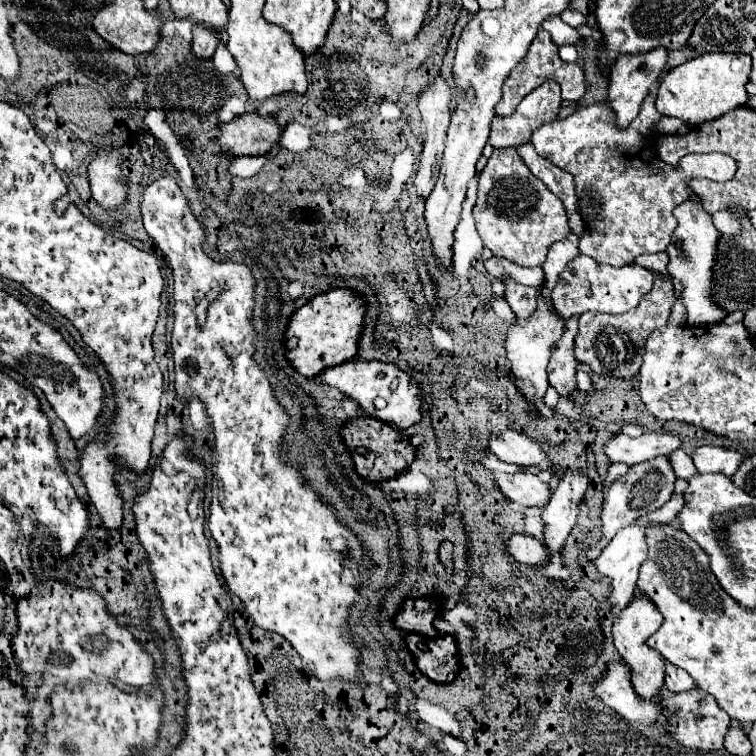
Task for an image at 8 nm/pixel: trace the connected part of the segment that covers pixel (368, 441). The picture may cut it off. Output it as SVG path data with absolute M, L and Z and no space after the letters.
M366 415L348 419L340 427L340 439L344 441L344 445L352 457L354 471L368 483L378 483L378 481L396 477L416 459L416 447L412 447L410 441L400 431L396 431L390 425L384 425L372 417L366 417Z

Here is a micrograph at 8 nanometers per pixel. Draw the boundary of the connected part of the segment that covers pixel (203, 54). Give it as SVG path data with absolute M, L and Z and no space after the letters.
M198 25L192 27L192 53L198 59L210 59L216 51L216 33L208 33L208 29L200 29Z

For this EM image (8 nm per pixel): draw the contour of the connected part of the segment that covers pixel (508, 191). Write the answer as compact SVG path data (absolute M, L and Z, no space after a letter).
M494 149L478 181L478 201L474 205L474 219L484 245L496 257L508 257L524 267L540 267L546 259L548 247L570 233L568 217L562 201L520 165L516 149Z

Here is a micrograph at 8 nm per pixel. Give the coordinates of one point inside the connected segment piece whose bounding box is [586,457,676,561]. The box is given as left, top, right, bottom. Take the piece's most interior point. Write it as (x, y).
(647, 486)

